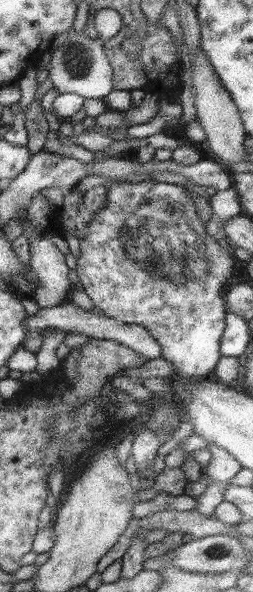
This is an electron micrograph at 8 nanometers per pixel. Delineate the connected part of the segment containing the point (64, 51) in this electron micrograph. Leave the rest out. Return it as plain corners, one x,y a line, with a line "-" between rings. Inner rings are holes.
82,31
69,32
66,41
50,52
47,77
58,94
72,93
83,99
103,99
112,92
112,68
102,48
102,41
85,36

